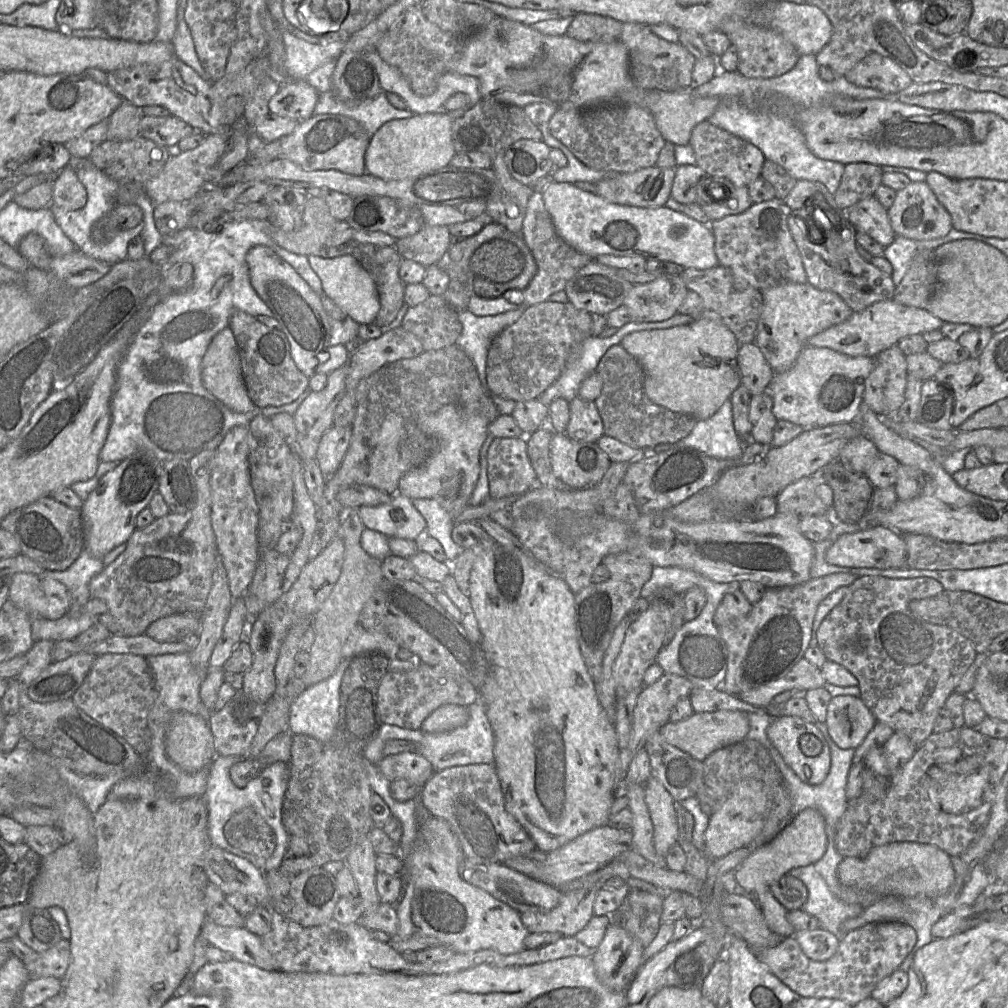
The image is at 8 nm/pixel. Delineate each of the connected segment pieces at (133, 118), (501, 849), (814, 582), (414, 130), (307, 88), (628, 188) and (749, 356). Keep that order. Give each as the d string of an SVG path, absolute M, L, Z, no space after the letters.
M124 101L108 118L107 140L129 140L140 135L143 109Z
M493 764L453 766L435 772L422 788L419 800L432 815L446 820L458 838L466 858L474 864L502 863L508 859L528 855L536 847L533 839L505 808L501 783Z
M833 573L781 588L768 588L751 611L718 626L728 650L727 672L720 689L729 695L741 693L785 676L800 661L810 646L816 612L822 600L857 577L851 573Z
M427 113L386 122L371 137L365 153L366 172L383 180L403 180L448 166L455 156L453 121L448 113Z
M288 80L270 100L269 110L271 113L301 122L314 115L318 97L319 92L306 80Z
M657 165L629 173L614 173L595 184L595 193L619 205L659 208L671 197L675 174L675 168Z
M755 343L741 344L738 351L741 385L756 395L769 391L775 373Z

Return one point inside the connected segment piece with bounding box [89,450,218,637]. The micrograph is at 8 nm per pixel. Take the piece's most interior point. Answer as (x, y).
(167, 567)

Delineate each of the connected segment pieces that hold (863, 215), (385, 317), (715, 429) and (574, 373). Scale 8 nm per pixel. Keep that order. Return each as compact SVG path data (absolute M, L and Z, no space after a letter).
M874 195L858 201L846 211L849 223L857 231L868 234L884 247L893 243L896 235L889 221L888 210Z
M351 239L335 247L324 247L317 256L324 259L331 259L344 255L353 256L375 282L379 295L380 309L374 324L379 327L390 324L396 318L397 313L404 304L404 291L406 287L399 276L402 258L396 251L396 248L393 246L360 243L357 240Z
M728 399L711 417L698 421L688 436L675 443L658 444L647 453L689 447L714 458L738 460L744 446L743 439L734 429L732 406Z
M677 313L671 318L660 321L660 322L630 322L618 329L618 332L611 337L603 338L599 336L589 336L587 337L568 357L566 365L558 377L558 379L549 386L538 399L542 404L549 406L553 400L557 398L563 398L568 402L572 401L579 392L579 387L582 381L594 370L596 370L601 358L606 353L606 351L614 346L621 343L621 340L629 333L642 331L642 330L653 330L653 329L668 329L671 327L689 324L694 319L691 316L683 315Z

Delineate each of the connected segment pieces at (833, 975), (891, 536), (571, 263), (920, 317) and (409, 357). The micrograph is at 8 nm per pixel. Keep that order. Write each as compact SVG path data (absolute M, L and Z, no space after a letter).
M875 922L849 932L840 941L836 953L826 961L815 961L806 956L795 937L784 938L776 946L753 953L777 978L800 996L838 999L854 1006L861 1000L871 997L877 985L899 969L916 942L915 929L905 923Z
M865 525L857 532L839 536L828 548L825 555L826 561L835 566L854 568L909 568L906 566L907 547L900 533L882 525Z
M534 192L530 196L521 234L537 265L534 277L523 290L524 304L527 306L545 302L553 293L564 290L575 273L593 259L574 249L558 235L545 208L542 192Z
M884 300L874 303L860 312L853 312L847 320L812 336L807 341L807 345L827 347L853 357L876 357L901 339L909 335L940 329L943 323L940 318L924 308L906 306L894 300Z
M401 326L382 334L379 338L365 341L363 345L356 352L350 354L345 364L345 367L346 367L346 373L347 373L346 390L342 399L339 401L335 409L333 426L338 426L338 427L352 426L352 436L351 436L351 441L350 441L348 450L345 454L345 457L340 467L333 475L331 475L330 477L327 477L327 480L325 482L322 499L320 504L317 506L317 516L319 521L326 521L326 520L337 518L340 516L343 517L346 510L338 502L336 497L341 490L349 486L352 486L355 484L367 485L367 486L371 486L379 490L385 491L390 495L395 494L398 490L399 480L401 479L401 477L404 474L406 474L408 471L423 464L434 452L437 444L436 440L432 436L426 434L420 429L419 422L422 418L435 413L444 405L455 404L464 413L469 415L482 416L489 423L491 423L500 415L497 409L497 406L492 399L491 394L488 392L488 390L484 390L481 384L481 381L479 379L473 360L460 347L458 347L456 344L453 344L438 350L424 351L421 341L413 333L406 331Z

